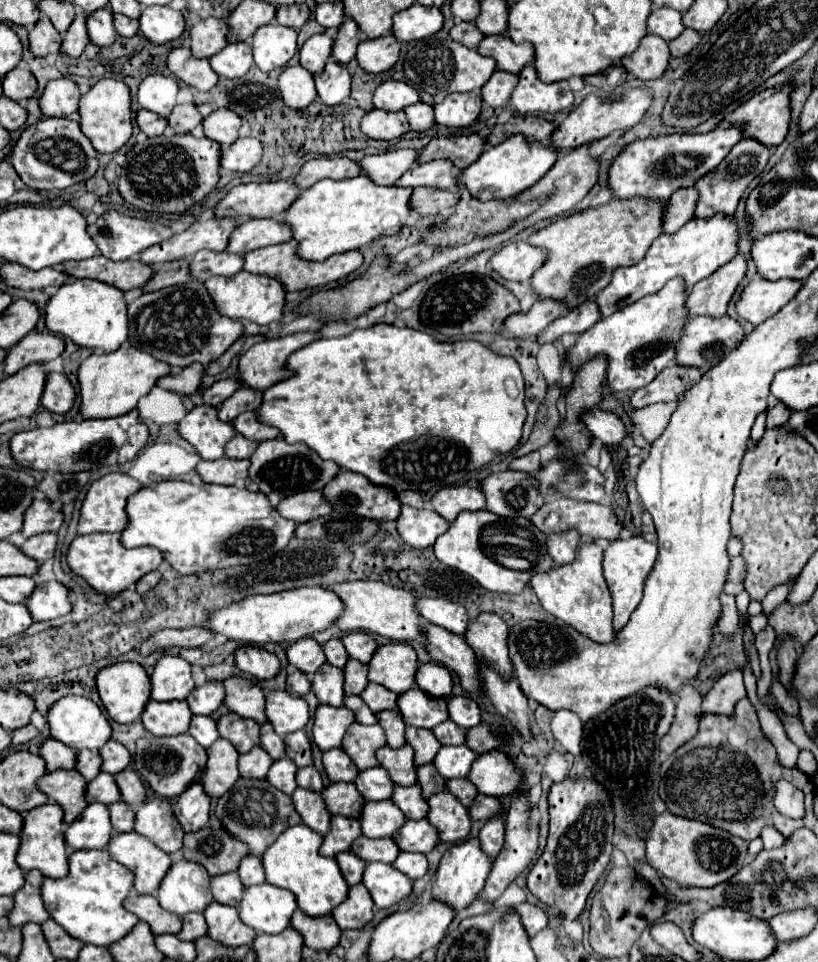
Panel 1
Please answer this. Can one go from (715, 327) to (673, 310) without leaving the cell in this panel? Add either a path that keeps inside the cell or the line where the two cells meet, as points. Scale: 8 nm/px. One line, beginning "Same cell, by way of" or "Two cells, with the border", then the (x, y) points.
Two cells, with the border (676, 363), (678, 345), (679, 342), (682, 340), (682, 335), (684, 329), (686, 328), (688, 317), (691, 316)

